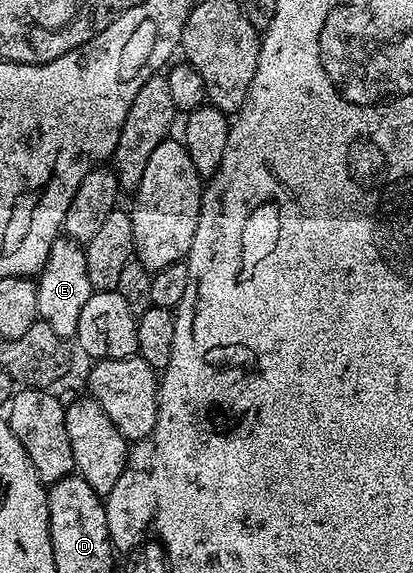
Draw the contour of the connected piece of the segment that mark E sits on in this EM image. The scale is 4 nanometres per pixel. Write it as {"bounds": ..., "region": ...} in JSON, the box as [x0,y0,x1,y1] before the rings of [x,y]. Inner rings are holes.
{"bounds":[35,234,94,338],"region":[[[64,234],[58,236],[47,254],[47,262],[41,268],[35,283],[39,298],[38,317],[44,324],[51,326],[55,334],[66,338],[76,337],[79,314],[83,314],[83,306],[87,306],[87,298],[91,298],[94,293],[91,278],[87,278],[87,258],[84,247]]]}

